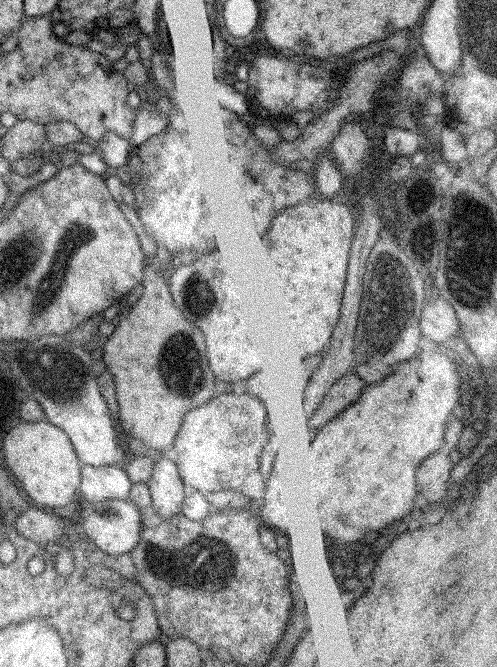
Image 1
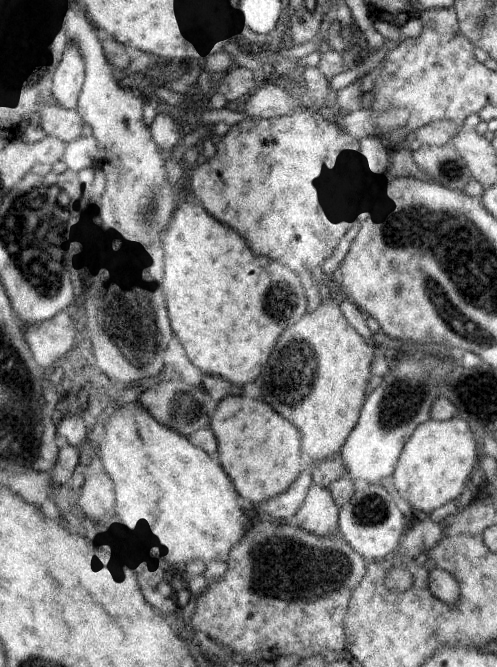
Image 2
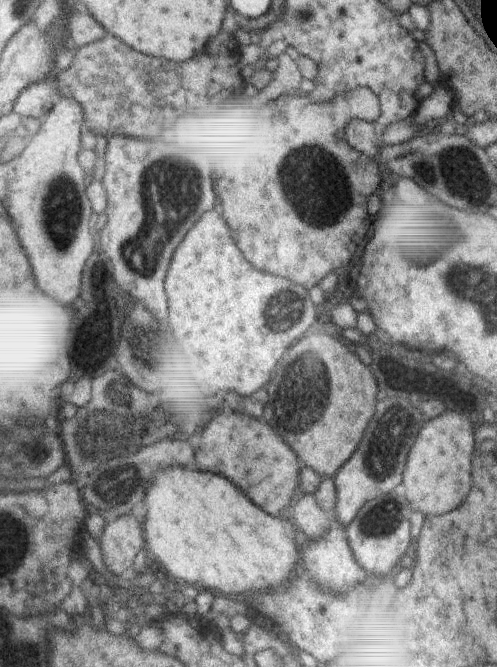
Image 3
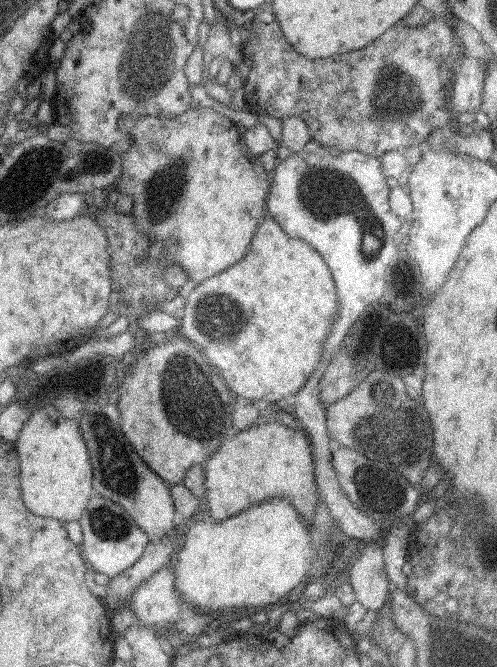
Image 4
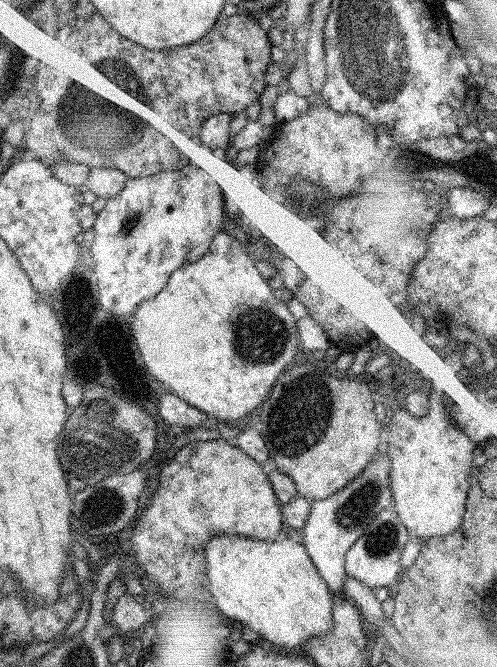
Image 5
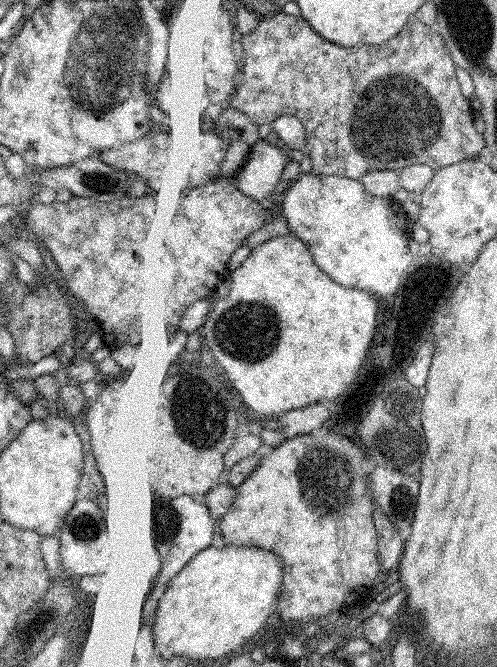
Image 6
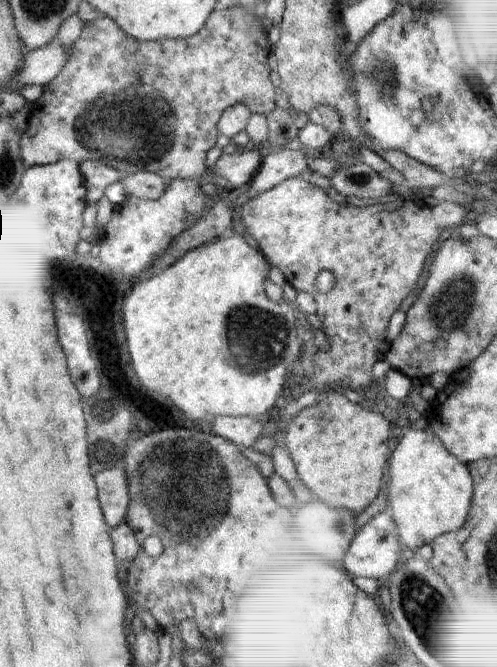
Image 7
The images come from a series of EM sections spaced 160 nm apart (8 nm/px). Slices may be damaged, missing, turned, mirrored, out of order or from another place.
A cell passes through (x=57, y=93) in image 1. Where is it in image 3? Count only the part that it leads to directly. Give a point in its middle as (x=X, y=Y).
(x=470, y=68)

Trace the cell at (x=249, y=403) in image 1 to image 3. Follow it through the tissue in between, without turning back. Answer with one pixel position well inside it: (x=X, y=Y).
(x=249, y=453)

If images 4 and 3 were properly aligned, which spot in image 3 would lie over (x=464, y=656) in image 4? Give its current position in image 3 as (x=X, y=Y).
(x=32, y=656)

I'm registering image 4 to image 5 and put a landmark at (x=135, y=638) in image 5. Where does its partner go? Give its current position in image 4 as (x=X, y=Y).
(x=356, y=632)

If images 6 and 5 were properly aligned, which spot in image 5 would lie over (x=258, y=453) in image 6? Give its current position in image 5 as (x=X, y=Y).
(x=250, y=459)

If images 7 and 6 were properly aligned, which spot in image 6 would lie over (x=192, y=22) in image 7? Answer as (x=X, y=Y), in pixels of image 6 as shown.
(x=324, y=24)

